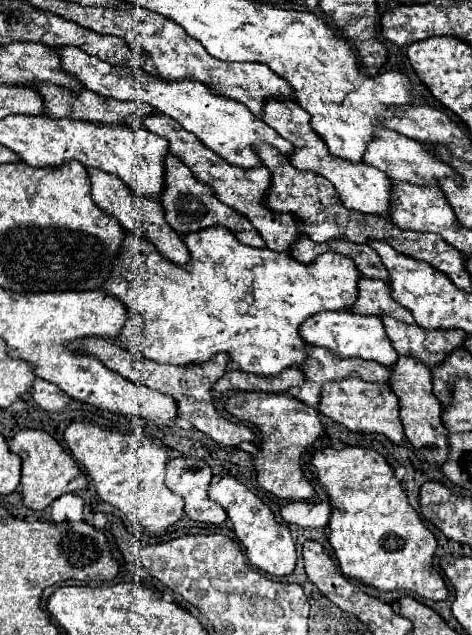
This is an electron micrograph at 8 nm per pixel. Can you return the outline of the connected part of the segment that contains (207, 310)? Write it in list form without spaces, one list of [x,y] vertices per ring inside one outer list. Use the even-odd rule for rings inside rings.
[[[220,225],[190,233],[184,237],[184,243],[190,249],[192,259],[188,265],[180,267],[164,259],[152,243],[146,243],[146,239],[128,233],[112,269],[112,277],[104,285],[108,295],[120,299],[128,307],[130,317],[142,319],[142,323],[138,323],[138,319],[130,319],[124,325],[118,343],[158,363],[188,365],[202,363],[216,353],[228,353],[246,373],[278,375],[290,367],[300,369],[306,361],[308,345],[300,335],[302,323],[310,315],[322,311],[350,311],[358,299],[360,273],[352,259],[336,253],[324,253],[316,263],[304,265],[288,253],[242,245],[226,227]]]

